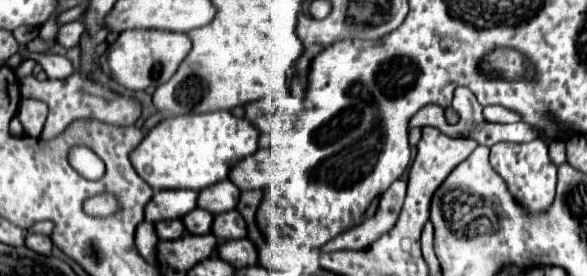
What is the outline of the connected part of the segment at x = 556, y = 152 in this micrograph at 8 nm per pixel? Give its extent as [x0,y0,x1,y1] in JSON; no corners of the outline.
[549,142,565,166]

